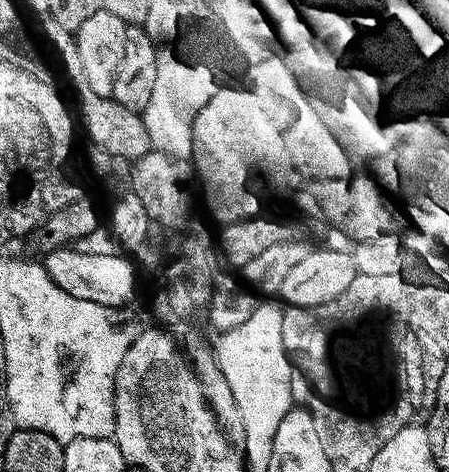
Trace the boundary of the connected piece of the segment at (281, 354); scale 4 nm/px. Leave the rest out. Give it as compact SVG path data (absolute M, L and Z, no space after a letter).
M277 301L263 302L260 308L256 308L256 312L252 312L252 316L248 316L248 320L244 320L244 324L221 331L217 335L218 343L212 349L220 372L224 374L224 380L228 380L228 388L232 390L238 409L236 418L240 423L240 434L247 451L268 452L272 448L272 440L276 440L276 428L280 428L280 420L284 420L294 402L290 387L292 367L282 339L282 311L283 307Z

